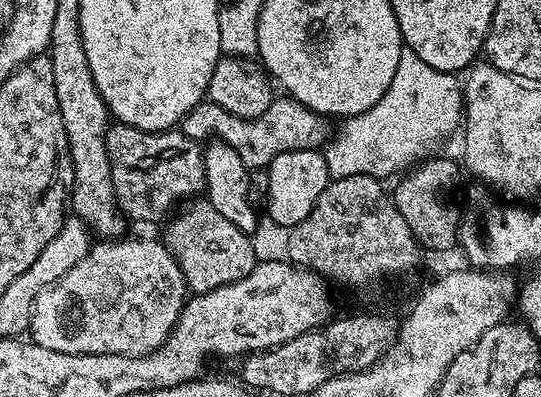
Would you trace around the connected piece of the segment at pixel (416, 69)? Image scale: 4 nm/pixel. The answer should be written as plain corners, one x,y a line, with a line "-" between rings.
404,47
399,52
398,67
390,86
378,100
378,104
366,114
347,117
333,140
331,137
324,152
329,175
332,178
370,175
373,178
384,180
396,170
403,171
417,161
416,153
426,151
436,141
452,133
455,128
457,131
462,120
463,103
463,87
458,83
456,74
444,73
430,67
430,64
426,64
413,49

